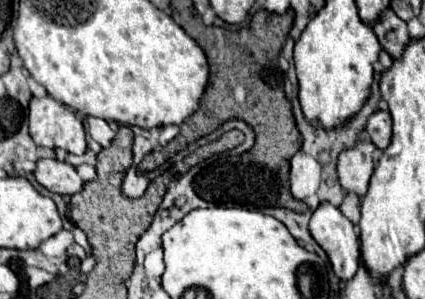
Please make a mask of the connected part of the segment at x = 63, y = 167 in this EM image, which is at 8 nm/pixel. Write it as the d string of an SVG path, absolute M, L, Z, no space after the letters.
M38 160L34 176L38 184L56 194L76 194L84 186L76 168L60 160Z

